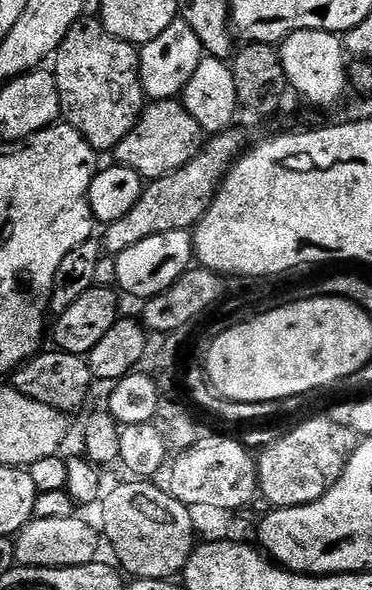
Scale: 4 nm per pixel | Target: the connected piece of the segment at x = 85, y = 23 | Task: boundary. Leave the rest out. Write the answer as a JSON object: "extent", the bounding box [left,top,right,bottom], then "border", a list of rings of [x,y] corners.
{"extent":[52,16,144,152],"border":[[[83,16],[76,24],[72,24],[68,36],[64,36],[58,46],[52,73],[60,92],[62,118],[82,133],[95,152],[110,152],[120,144],[120,140],[124,140],[124,136],[128,136],[128,132],[132,132],[144,109],[142,81],[138,75],[140,50],[135,43],[125,42],[109,34],[97,17],[90,17]]]}

